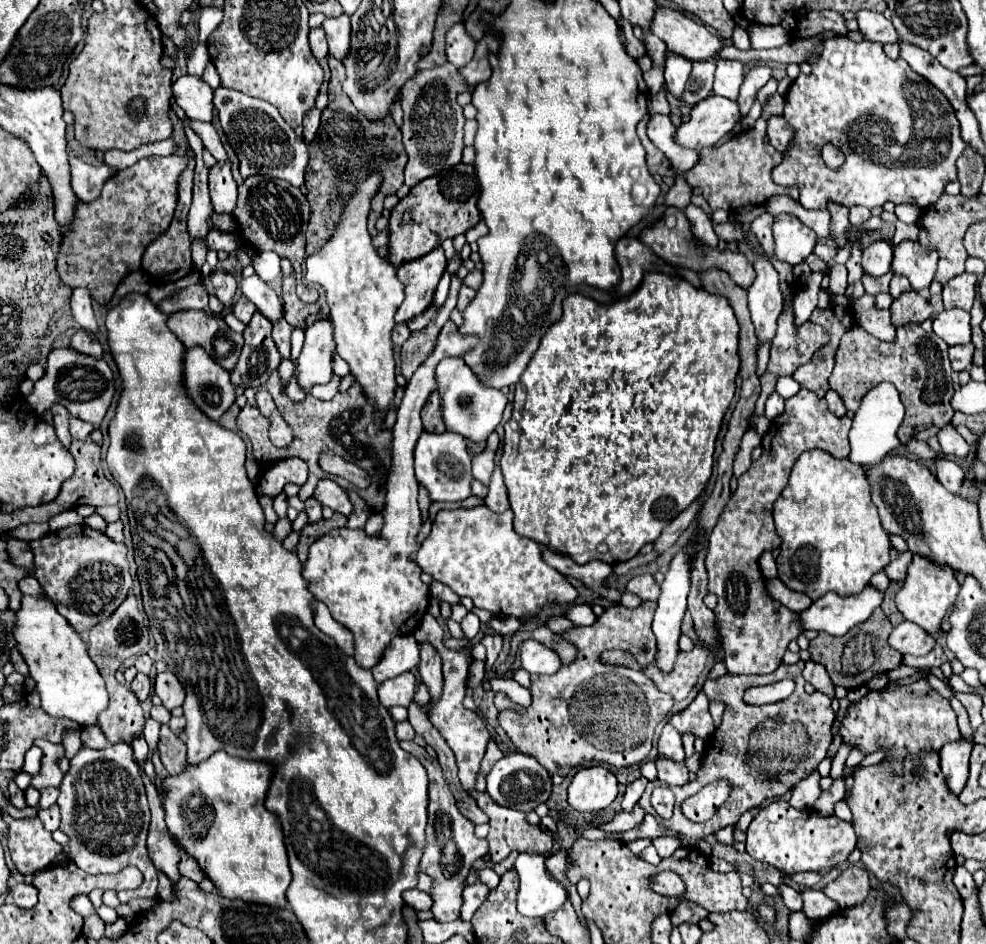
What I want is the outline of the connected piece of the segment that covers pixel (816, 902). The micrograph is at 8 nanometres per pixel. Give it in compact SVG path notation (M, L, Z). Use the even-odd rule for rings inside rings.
M811 890L811 896L801 898L803 898L803 914L807 918L825 918L839 910L839 906L833 900L829 900L821 890Z

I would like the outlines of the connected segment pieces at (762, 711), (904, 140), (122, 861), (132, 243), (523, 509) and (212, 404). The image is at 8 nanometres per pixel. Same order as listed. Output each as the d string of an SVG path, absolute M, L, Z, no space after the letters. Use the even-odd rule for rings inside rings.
M723 678L707 680L703 688L705 688L705 694L709 696L709 700L723 700L727 704L723 722L711 734L711 740L707 742L707 750L703 754L701 768L697 772L697 780L687 782L683 786L673 786L673 794L675 794L673 816L669 818L669 822L661 820L663 828L679 832L679 836L683 836L683 840L687 840L687 846L691 846L691 848L695 848L703 836L715 834L717 830L721 830L725 826L737 824L743 812L759 808L765 800L783 796L785 792L789 792L799 780L809 776L819 766L819 762L827 756L827 748L833 740L831 724L835 720L835 714L831 710L829 698L825 694L815 692L815 696L813 696L813 694L805 692L803 694L805 698L799 700L799 702L805 702L799 706L805 706L803 710L807 710L809 716L815 712L815 718L813 720L809 718L809 726L807 726L805 722L801 722L797 718L797 710L793 710L793 714L787 716L785 702L775 702L775 704L767 704L767 706L749 706L743 702L743 692L741 692L739 684L731 686L731 680L725 680L725 690L723 690L721 680ZM719 778L727 778L733 784L729 798L717 808L715 816L709 822L701 822L701 824L689 822L681 812L681 802L687 796L699 792L705 784L719 780Z
M847 36L827 40L823 54L811 64L811 74L799 74L785 96L783 118L795 128L795 140L783 162L773 170L773 180L783 186L799 186L799 200L809 210L827 208L829 200L847 208L875 208L889 200L927 208L943 194L947 182L957 178L955 162L965 150L965 142L959 136L959 120L949 100L931 82L911 72L905 60L891 60L883 52L883 44L853 42ZM827 142L833 142L847 156L839 170L829 170L821 160L819 152ZM951 146L953 162L947 162Z
M119 742L103 750L93 750L81 744L79 752L71 758L71 768L59 786L61 830L69 836L69 858L87 874L115 874L125 866L135 866L143 872L143 884L137 890L119 892L125 904L131 898L157 896L157 872L145 848L149 828L149 806L141 768L133 760L129 744Z
M149 156L141 158L137 164L133 164L127 170L117 172L113 178L109 178L101 190L101 196L93 202L79 202L77 214L73 220L73 228L67 236L63 236L59 254L57 254L57 272L69 288L85 286L91 290L93 298L99 304L107 304L117 290L117 284L123 276L129 272L135 272L141 268L141 256L149 242L153 242L159 234L167 230L171 224L175 206L177 206L177 188L179 188L179 176L187 168L185 156Z
M661 272L645 274L643 284L633 292L633 296L613 304L597 304L595 300L579 293L567 296L563 302L563 316L553 326L549 326L537 352L523 372L523 378L517 384L513 414L505 424L505 446L499 464L505 478L509 504L515 514L515 532L539 542L553 552L573 558L577 564L587 564L589 560L615 564L633 558L645 544L655 542L665 524L669 524L679 512L695 502L709 482L715 438L735 394L735 376L739 372L737 342L739 324L725 298L693 288L687 280L677 280Z
M199 344L185 348L183 358L183 386L195 406L211 420L219 416L235 402L235 386L231 384L229 372L219 368Z

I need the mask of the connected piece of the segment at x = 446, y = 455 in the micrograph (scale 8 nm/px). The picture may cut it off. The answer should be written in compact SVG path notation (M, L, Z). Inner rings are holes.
M425 432L419 436L415 450L413 450L413 458L415 458L415 478L419 484L423 484L429 494L431 500L437 502L459 502L465 500L467 496L471 496L471 458L467 454L465 448L465 440L459 434L453 432L443 432L443 434L435 434L435 432Z

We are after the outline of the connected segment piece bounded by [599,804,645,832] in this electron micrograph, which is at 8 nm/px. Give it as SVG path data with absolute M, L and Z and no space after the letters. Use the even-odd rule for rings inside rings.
M639 804L633 808L633 812L625 812L625 810L619 810L609 822L605 824L599 824L601 830L605 832L623 832L623 830L629 830L629 828L635 828L641 820L643 820L645 812L639 808Z

